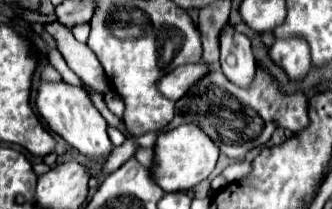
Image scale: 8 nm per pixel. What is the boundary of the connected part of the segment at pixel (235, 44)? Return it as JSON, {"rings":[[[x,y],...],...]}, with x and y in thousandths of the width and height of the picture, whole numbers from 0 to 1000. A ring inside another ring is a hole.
{"rings":[[[681,120],[675,158],[663,167],[663,244],[663,321],[687,388],[723,407],[723,426],[759,407],[771,359],[771,292],[759,263],[753,187]]]}

